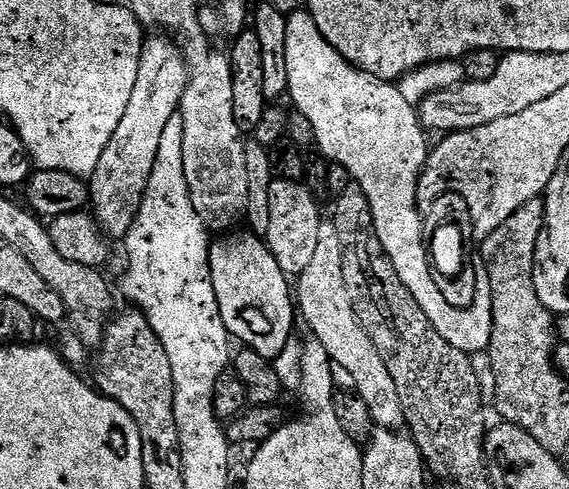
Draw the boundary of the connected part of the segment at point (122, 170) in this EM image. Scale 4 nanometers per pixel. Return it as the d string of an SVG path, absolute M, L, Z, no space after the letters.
M147 38L143 42L140 73L136 73L136 85L128 109L124 109L124 117L120 117L120 125L116 125L116 133L112 133L112 141L104 145L104 154L88 179L92 214L98 226L114 241L125 240L132 225L138 222L140 205L148 189L148 177L152 177L159 166L162 138L170 122L173 119L175 122L179 114L184 89L190 80L190 68L186 66L181 46L173 38L162 38L166 39Z

